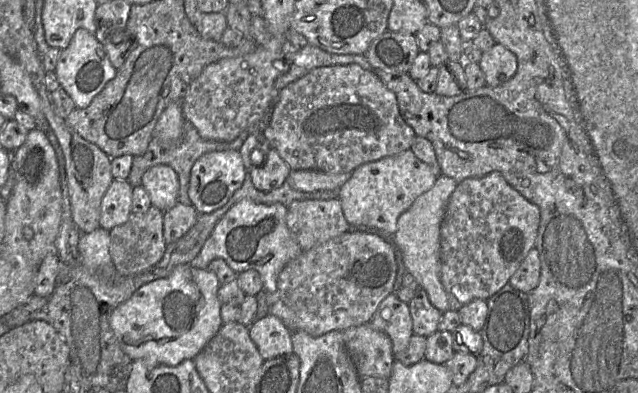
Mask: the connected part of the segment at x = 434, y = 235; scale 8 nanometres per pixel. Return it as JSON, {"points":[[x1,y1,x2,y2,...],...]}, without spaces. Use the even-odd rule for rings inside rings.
{"points":[[439,175,432,188,417,197,399,216,397,230,393,234,402,252,406,271,415,277,419,288,425,290,431,304,442,313,449,310,449,302,440,279,440,228,448,200,457,184,453,178]]}

